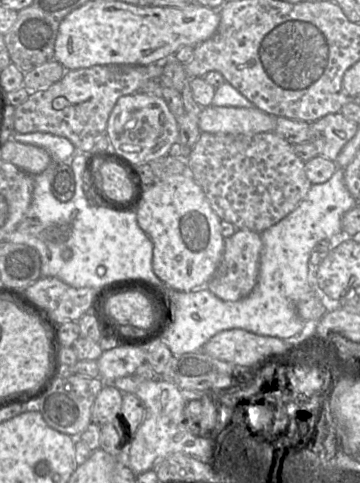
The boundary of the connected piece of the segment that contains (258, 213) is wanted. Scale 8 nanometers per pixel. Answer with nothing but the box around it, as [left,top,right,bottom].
[187,132,338,233]

